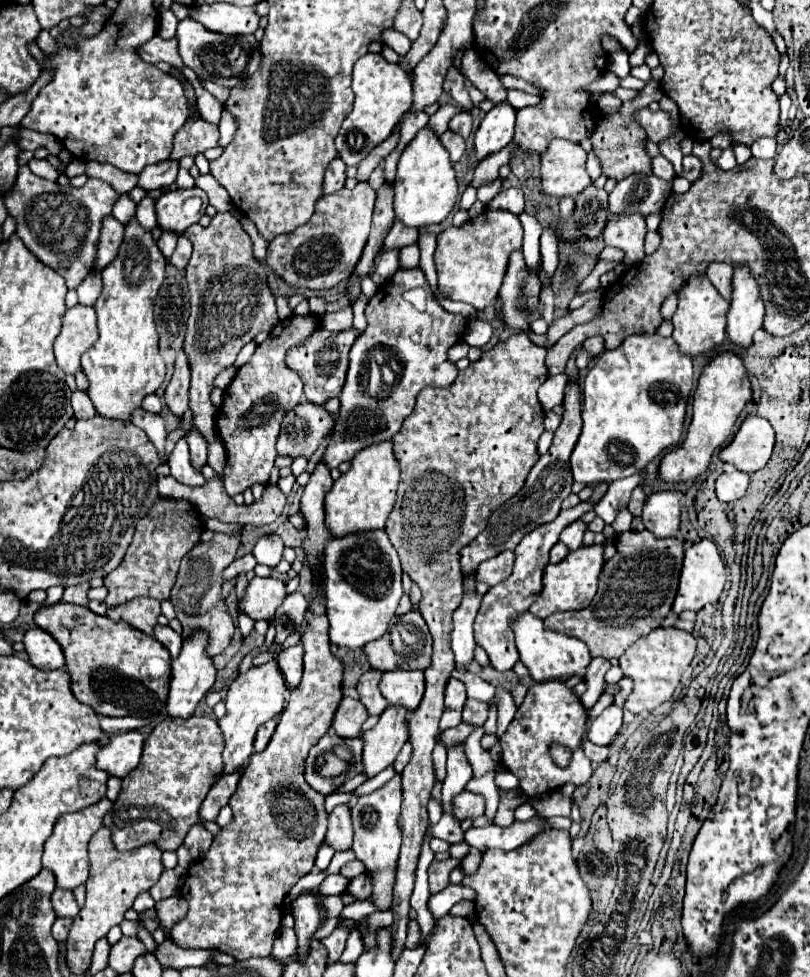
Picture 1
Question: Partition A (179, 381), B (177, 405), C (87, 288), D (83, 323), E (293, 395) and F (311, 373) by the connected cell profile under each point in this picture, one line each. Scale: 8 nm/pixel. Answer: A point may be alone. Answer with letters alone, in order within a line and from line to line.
A B
C
D
E
F

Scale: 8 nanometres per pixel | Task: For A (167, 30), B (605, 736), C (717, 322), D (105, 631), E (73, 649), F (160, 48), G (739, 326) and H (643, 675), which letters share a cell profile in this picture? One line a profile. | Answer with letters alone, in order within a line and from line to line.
A
B
C
D E
F
G
H

